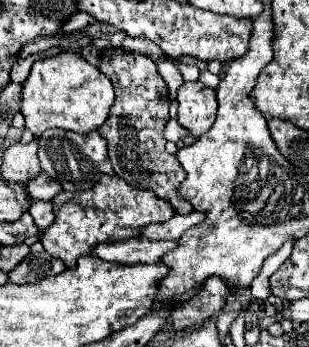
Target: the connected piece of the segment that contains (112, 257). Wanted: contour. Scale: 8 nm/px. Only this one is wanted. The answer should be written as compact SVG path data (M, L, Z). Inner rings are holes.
M127 239L127 241L107 241L93 249L93 257L101 257L109 263L135 265L135 263L157 263L167 251L171 251L177 241L149 241L149 239Z

